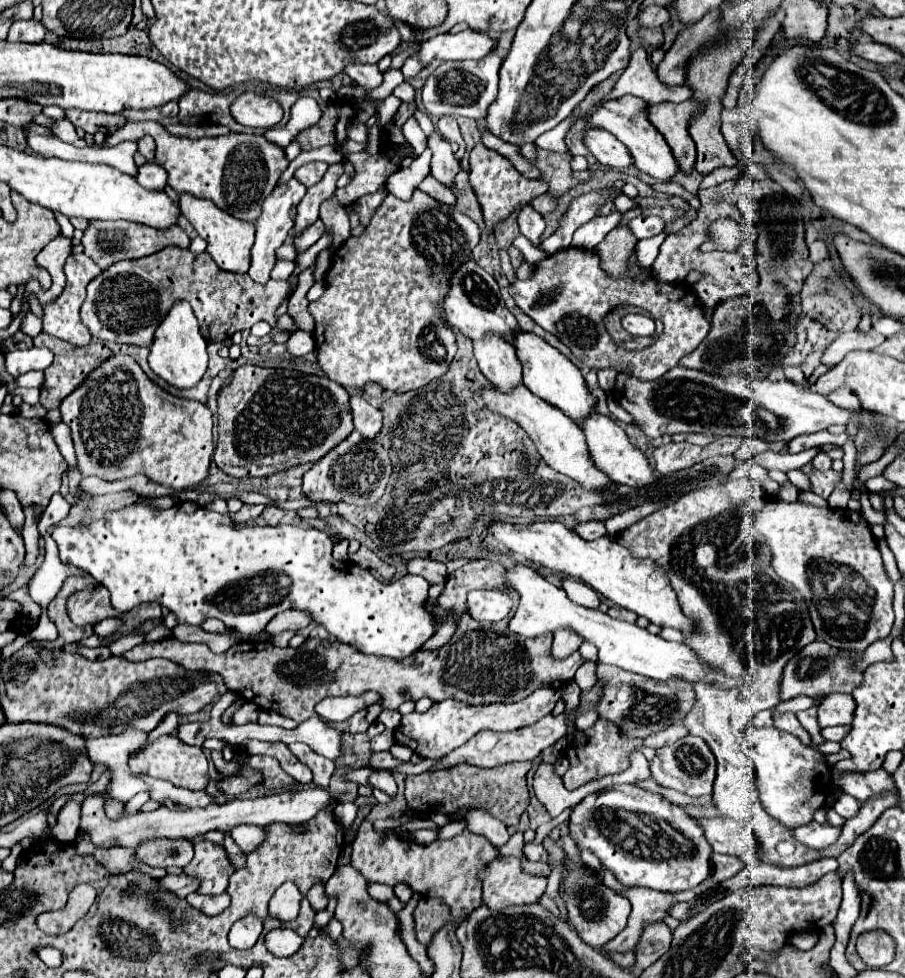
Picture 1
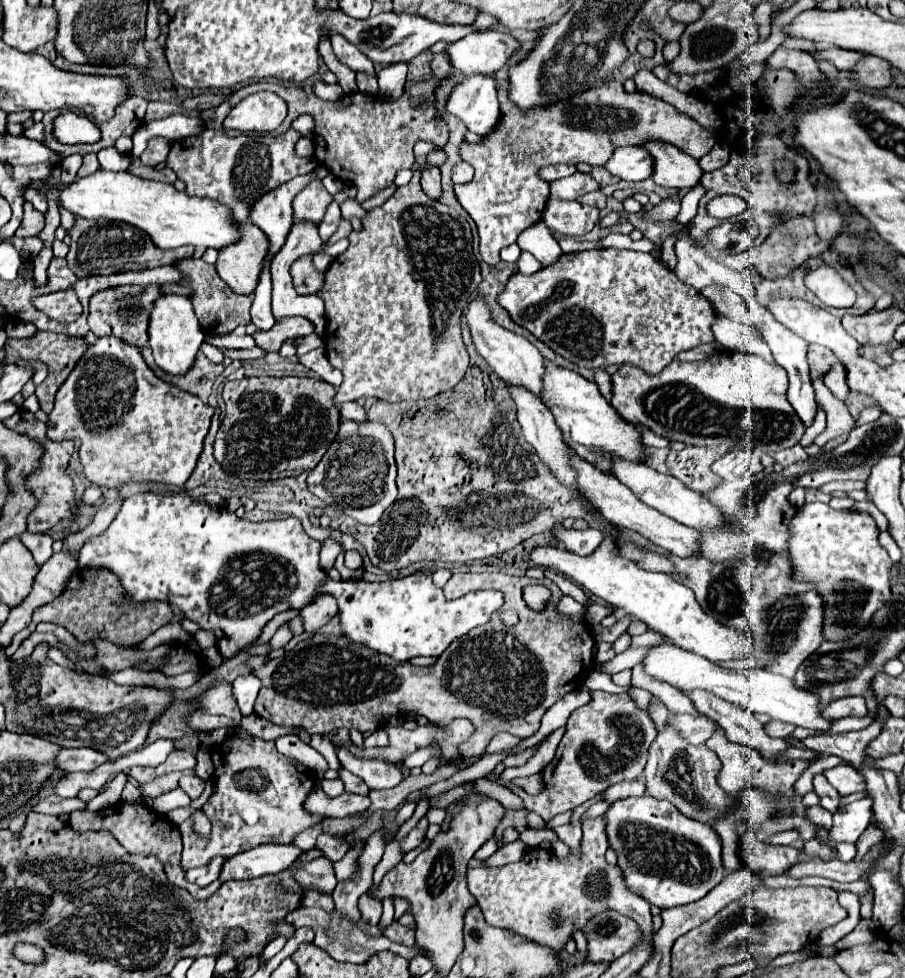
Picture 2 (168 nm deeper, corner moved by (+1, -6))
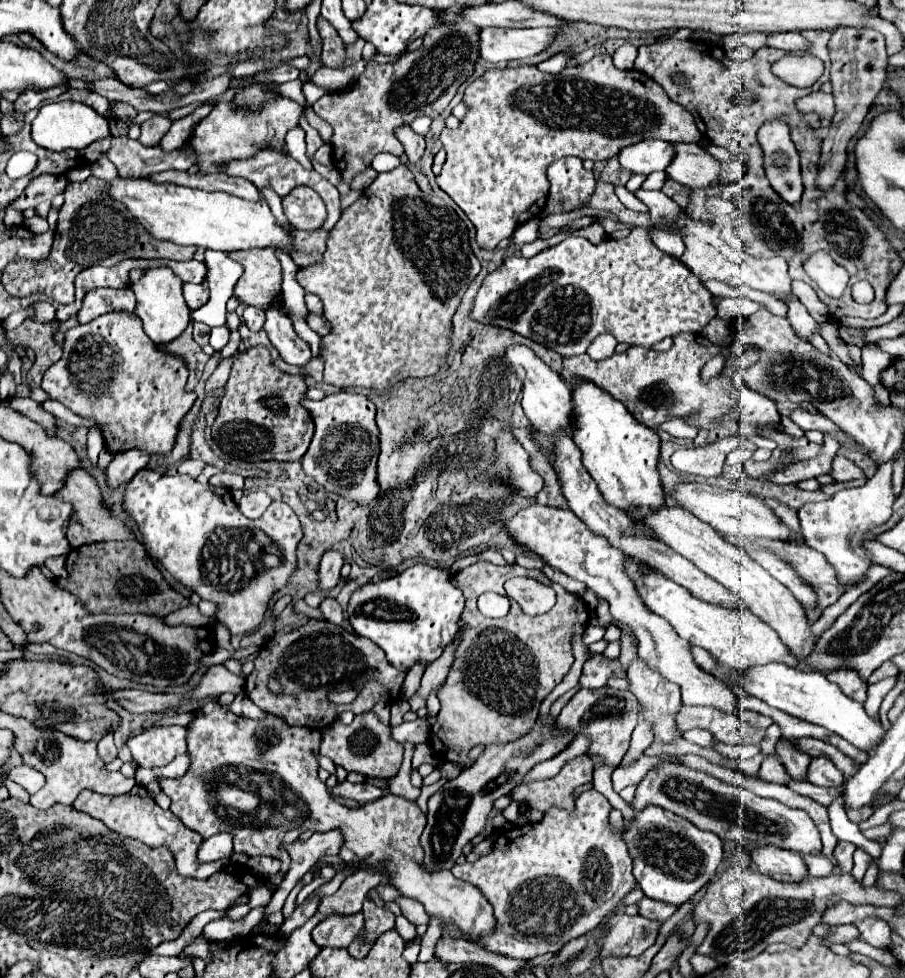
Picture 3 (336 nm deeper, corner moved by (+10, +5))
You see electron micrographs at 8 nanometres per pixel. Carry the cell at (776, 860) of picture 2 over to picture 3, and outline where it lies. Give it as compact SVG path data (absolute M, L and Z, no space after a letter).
M761 846L751 854L757 870L765 876L771 876L773 880L797 884L809 876L807 864L803 856L797 856L797 852L785 852L783 848L773 846Z

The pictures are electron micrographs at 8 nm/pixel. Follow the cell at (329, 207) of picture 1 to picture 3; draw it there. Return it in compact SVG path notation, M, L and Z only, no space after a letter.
M295 188L283 198L283 210L297 230L319 230L327 220L327 208L311 188Z

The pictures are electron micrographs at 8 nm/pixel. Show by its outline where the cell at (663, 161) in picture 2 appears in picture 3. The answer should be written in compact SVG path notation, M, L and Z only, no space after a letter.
M675 144L677 160L667 168L669 178L687 188L709 188L721 180L721 162L699 144Z

